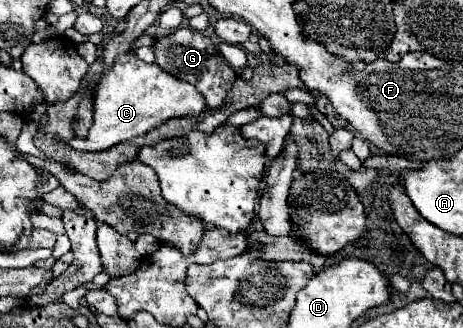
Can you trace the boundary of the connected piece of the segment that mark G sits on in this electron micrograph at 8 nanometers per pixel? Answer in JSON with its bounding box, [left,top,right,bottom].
[153,27,237,109]

